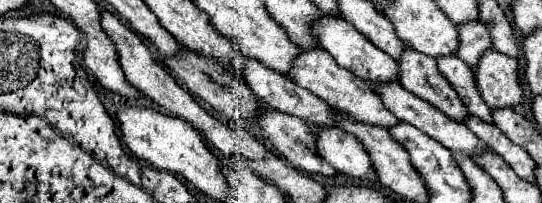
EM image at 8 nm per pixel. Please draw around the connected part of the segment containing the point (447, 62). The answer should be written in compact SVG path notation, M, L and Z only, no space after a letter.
M440 55L436 57L436 63L438 63L440 75L448 79L448 83L454 87L454 91L468 107L468 111L480 117L482 121L492 123L492 111L486 107L480 95L476 95L476 85L472 83L472 69L462 59L456 59L456 55Z

